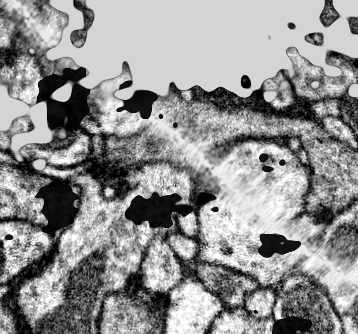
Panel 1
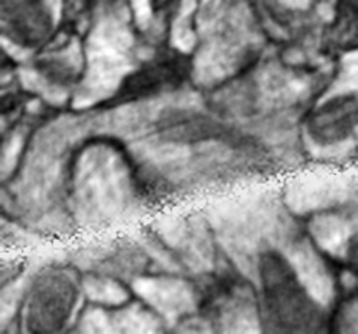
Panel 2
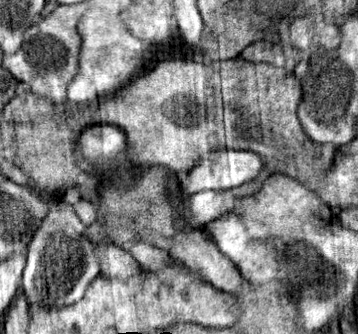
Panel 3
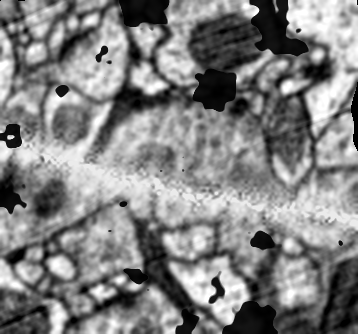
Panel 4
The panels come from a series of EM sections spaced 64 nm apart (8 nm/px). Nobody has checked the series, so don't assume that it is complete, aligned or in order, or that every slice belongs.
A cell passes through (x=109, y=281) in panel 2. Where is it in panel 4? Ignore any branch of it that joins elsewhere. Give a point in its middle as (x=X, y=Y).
(x=81, y=305)

